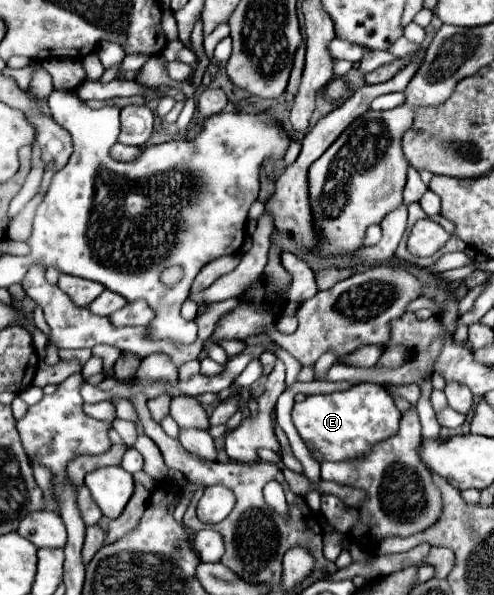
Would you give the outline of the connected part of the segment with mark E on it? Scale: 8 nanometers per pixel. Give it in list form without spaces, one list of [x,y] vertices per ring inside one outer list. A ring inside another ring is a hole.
[[[365,382],[346,391],[308,395],[304,401],[296,401],[292,407],[292,423],[318,461],[322,461],[322,457],[328,461],[340,461],[364,455],[370,449],[366,445],[392,437],[399,429],[400,411],[384,387]]]

